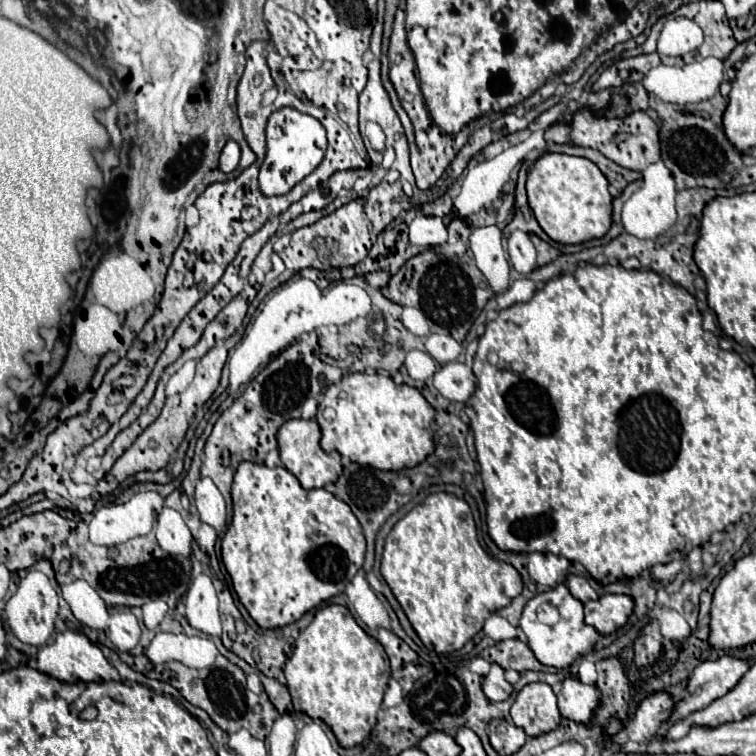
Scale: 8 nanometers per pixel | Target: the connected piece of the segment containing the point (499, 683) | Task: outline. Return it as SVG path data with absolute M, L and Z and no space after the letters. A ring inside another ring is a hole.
M491 664L489 674L483 678L483 692L489 700L493 702L501 702L507 700L509 694L513 692L511 684L505 680L503 676L503 668L499 664Z

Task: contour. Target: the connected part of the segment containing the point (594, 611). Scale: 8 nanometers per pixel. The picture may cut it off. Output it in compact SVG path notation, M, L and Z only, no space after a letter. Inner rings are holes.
M607 594L589 600L585 606L585 624L593 626L599 634L611 634L621 628L633 612L633 600L625 594Z

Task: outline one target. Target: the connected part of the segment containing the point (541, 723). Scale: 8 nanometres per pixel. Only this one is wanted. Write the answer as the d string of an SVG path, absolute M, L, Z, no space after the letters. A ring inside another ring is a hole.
M543 682L523 686L511 706L511 718L527 736L539 736L553 730L561 722L561 714L551 686Z

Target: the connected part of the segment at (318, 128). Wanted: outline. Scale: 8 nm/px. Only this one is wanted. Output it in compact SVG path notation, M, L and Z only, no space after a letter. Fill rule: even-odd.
M281 108L267 122L267 154L259 172L259 188L265 196L287 194L299 180L309 176L323 160L327 150L327 134L323 124L295 108Z

